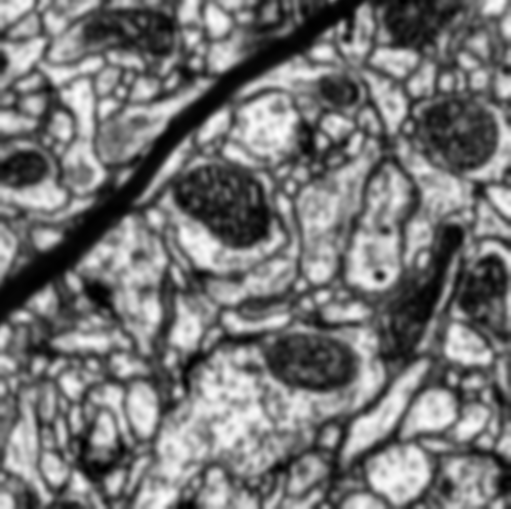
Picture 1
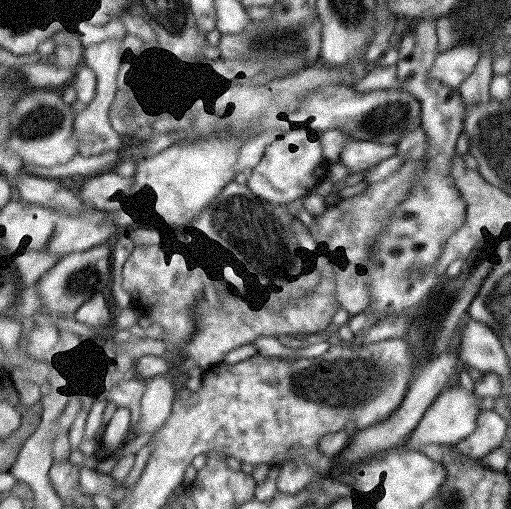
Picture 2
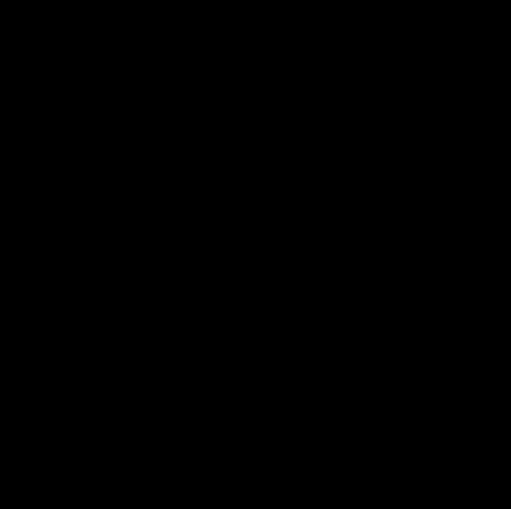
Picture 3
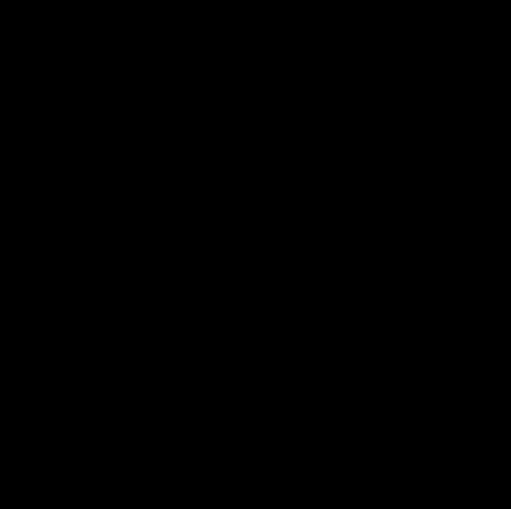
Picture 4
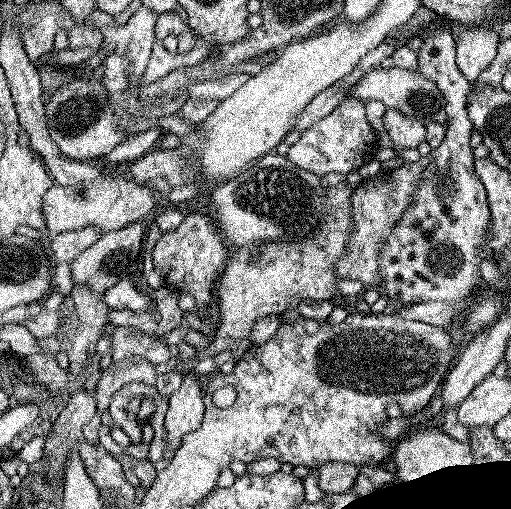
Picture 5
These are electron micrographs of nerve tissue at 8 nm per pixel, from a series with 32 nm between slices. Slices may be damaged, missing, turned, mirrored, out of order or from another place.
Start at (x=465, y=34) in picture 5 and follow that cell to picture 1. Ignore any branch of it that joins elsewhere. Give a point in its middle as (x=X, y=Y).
(x=396, y=63)

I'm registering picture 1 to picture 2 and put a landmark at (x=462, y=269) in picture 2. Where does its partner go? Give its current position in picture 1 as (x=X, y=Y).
(x=432, y=264)

